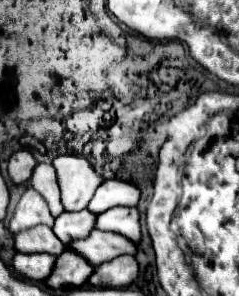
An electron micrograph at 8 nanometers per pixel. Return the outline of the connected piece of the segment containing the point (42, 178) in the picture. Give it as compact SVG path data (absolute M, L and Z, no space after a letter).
M38 164L34 174L32 174L32 180L30 180L30 186L36 188L48 202L50 206L50 212L54 216L62 214L64 212L64 206L60 202L60 188L58 188L58 178L56 178L56 170L52 164Z

